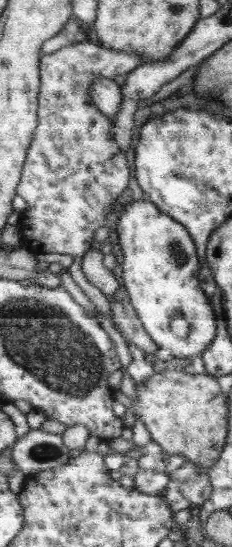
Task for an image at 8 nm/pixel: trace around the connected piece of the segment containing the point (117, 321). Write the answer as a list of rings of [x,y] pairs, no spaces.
[[[128,298],[121,302],[111,302],[111,320],[113,325],[126,342],[143,350],[148,354],[158,352],[159,346],[152,340],[151,335],[144,330],[143,321],[136,316],[135,307],[130,304]]]

